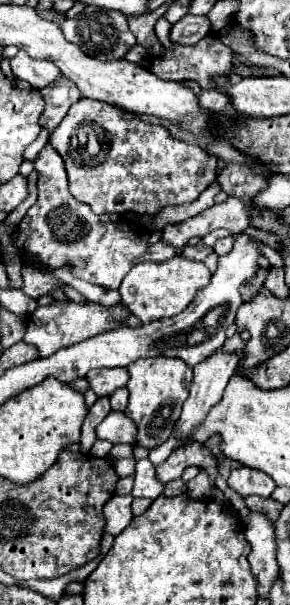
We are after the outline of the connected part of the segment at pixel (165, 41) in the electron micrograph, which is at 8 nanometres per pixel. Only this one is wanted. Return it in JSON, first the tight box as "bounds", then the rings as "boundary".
{"bounds":[154,16,172,50],"boundary":[[[164,16],[159,18],[159,20],[156,22],[154,26],[154,31],[156,36],[158,37],[163,47],[167,50],[171,46],[171,42],[169,41],[169,37],[168,37],[171,26],[172,25],[164,18]]]}

